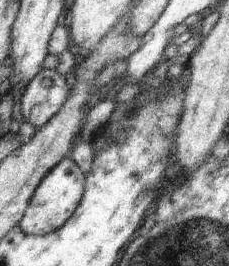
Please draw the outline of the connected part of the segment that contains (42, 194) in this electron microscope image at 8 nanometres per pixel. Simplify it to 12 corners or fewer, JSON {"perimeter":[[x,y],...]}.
{"perimeter":[[58,163],[34,191],[19,225],[57,231],[84,194],[84,173]]}

